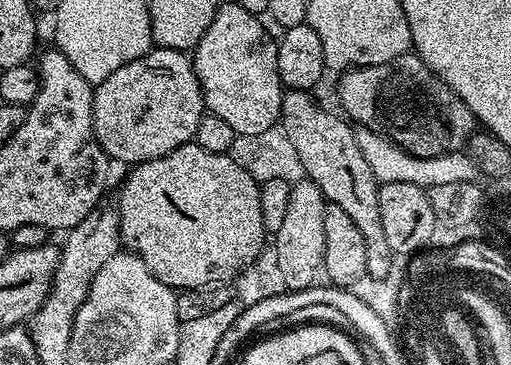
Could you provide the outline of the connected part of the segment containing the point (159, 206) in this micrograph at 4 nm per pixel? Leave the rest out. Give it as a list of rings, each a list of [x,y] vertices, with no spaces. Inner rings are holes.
[[[190,142],[165,154],[163,157],[153,158],[143,164],[136,164],[130,169],[131,172],[123,180],[119,188],[119,238],[124,249],[130,250],[149,266],[149,270],[161,282],[165,282],[176,290],[208,288],[211,285],[226,285],[234,281],[239,272],[245,270],[259,256],[265,248],[263,239],[268,239],[269,234],[265,230],[265,222],[261,218],[261,194],[259,193],[260,181],[250,176],[249,172],[243,170],[239,162],[225,152],[210,152],[199,144]]]

